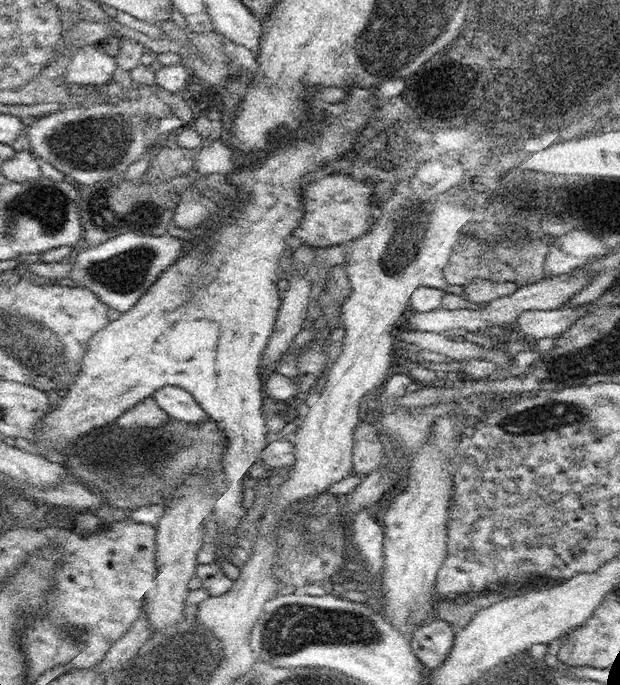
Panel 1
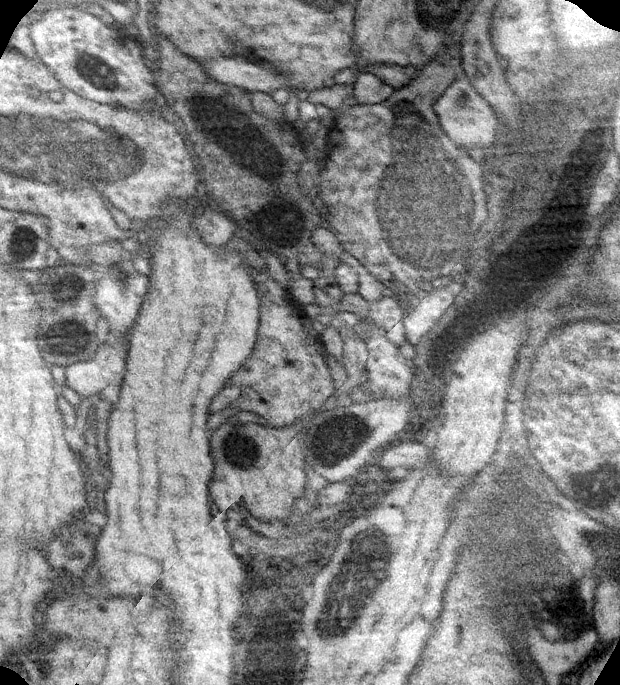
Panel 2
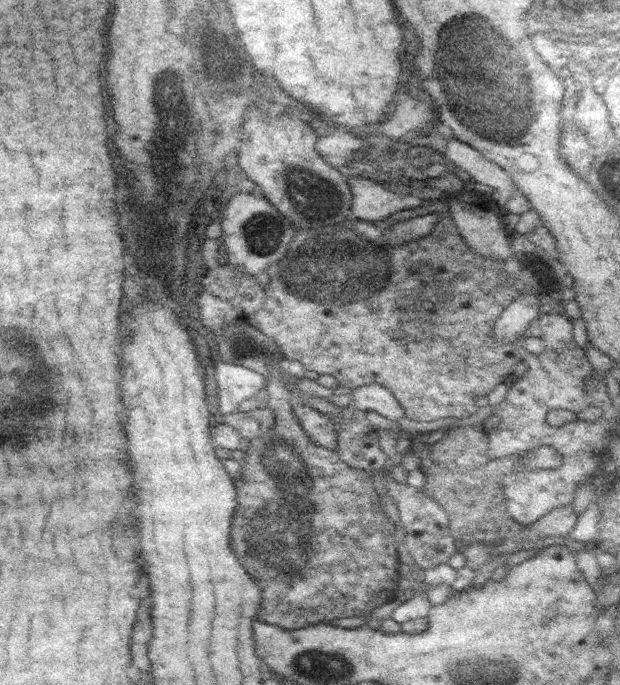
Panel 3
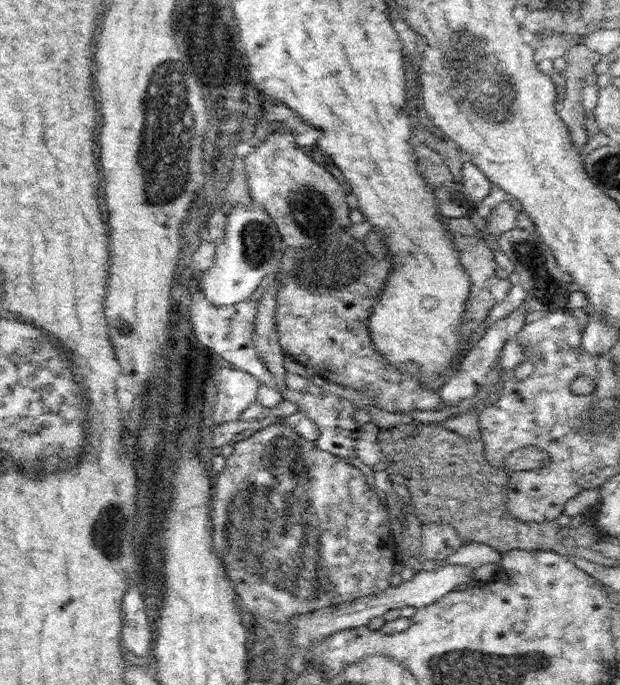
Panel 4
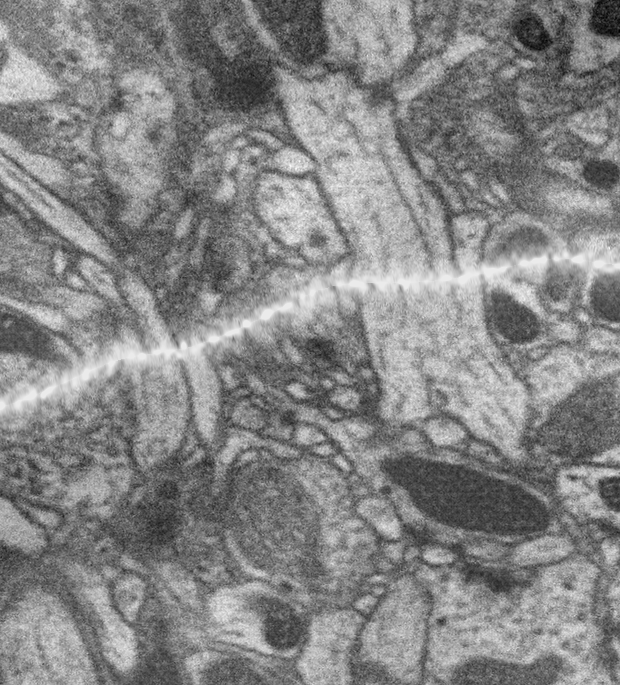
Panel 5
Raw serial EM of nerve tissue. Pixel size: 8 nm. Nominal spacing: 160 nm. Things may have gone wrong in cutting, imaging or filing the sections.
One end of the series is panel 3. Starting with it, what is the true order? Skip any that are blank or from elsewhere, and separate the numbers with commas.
3, 4, 2, 5, 1

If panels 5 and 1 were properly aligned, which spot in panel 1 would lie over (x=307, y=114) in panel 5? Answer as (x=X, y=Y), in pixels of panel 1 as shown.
(x=365, y=109)

